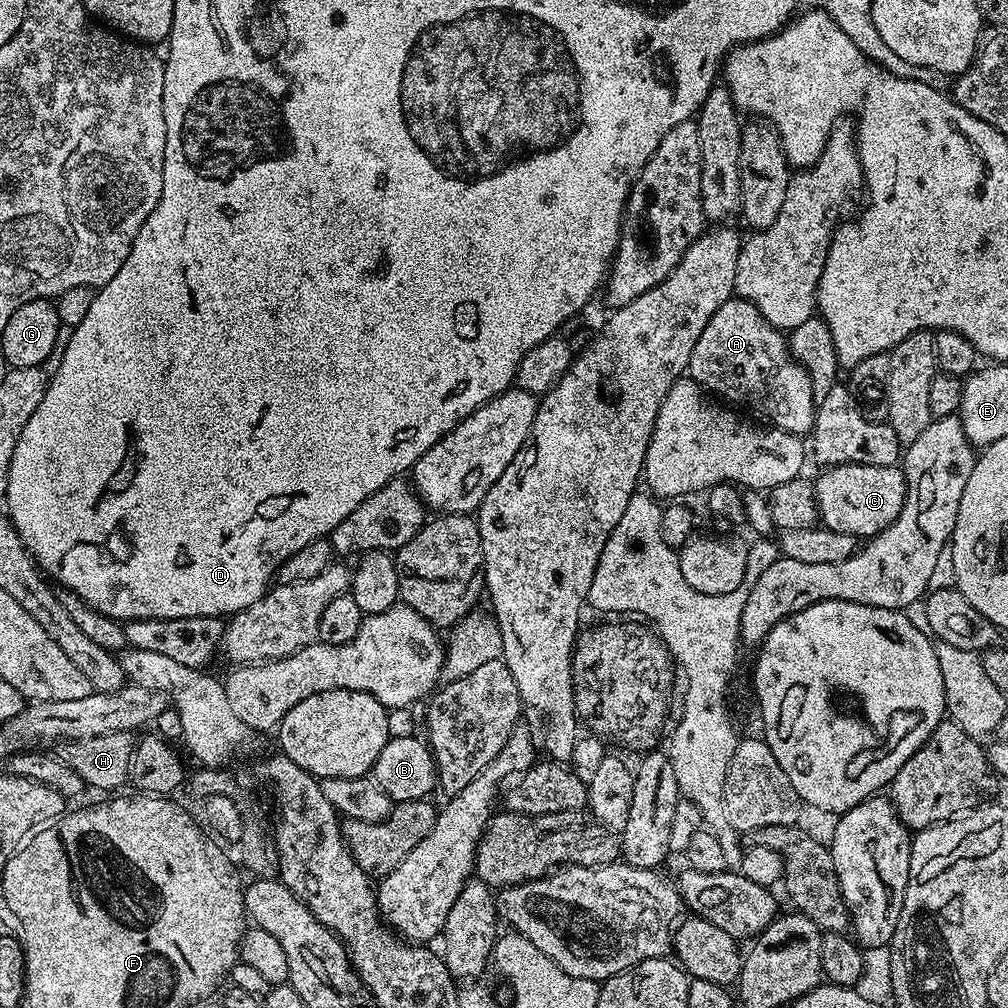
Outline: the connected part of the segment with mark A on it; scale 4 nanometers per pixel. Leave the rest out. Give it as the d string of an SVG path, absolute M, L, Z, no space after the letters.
M733 298L718 306L714 318L706 322L706 330L702 330L698 343L694 345L687 375L709 393L717 397L725 396L729 405L749 404L754 411L761 412L773 428L793 432L801 438L807 437L812 431L818 401L814 398L810 378L804 367L792 356L785 333L766 322L758 306L754 306L749 300Z

